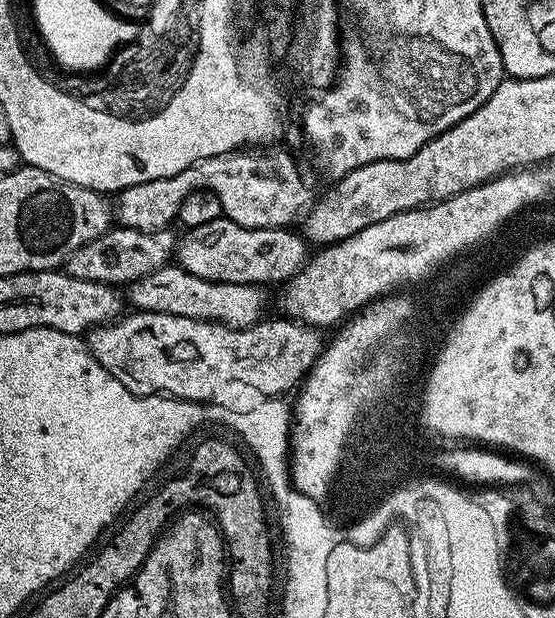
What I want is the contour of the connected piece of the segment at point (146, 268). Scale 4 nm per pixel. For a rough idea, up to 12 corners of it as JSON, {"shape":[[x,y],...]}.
{"shape":[[113,227],[66,271],[127,286],[173,259],[172,230]]}

